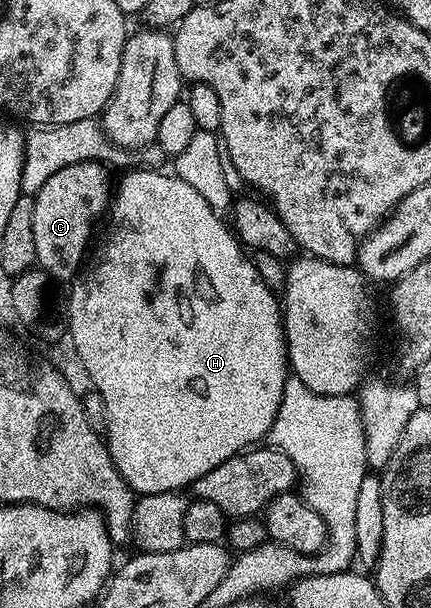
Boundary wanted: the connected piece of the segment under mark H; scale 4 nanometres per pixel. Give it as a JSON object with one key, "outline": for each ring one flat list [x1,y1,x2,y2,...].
{"outline":[[132,170,124,179,117,181,114,186,114,197,110,207,110,213,107,215,108,235,104,238,104,243,100,246,100,251,96,254,96,259,71,283,72,291,68,294,68,330,72,333,72,346,76,349,76,354,80,357,80,362,84,365,84,370,88,373,88,378,92,381,91,389,101,394,102,400,105,401,105,412,107,426,106,445,112,462,116,466,117,472,124,477,125,482,137,495,145,495,152,493,166,493,168,491,183,491,185,488,191,487,194,480,198,480,198,476,206,476,206,472,210,472,210,468,218,468,218,464,222,464,226,460,230,460,235,454,239,454,249,448,255,447,259,438,264,438,272,430,272,425,278,422,281,417,281,406,284,398,284,388,288,384,290,377,290,367,288,365,288,341,284,339,284,315,282,313,282,302,278,297,277,291,268,287,262,276,259,275,255,268,253,259,246,253,245,247,239,238,230,229,229,223,224,222,223,217,219,213,212,210,210,204,206,202,192,188,186,184,185,180,173,176,171,173,159,174,156,170]]}

